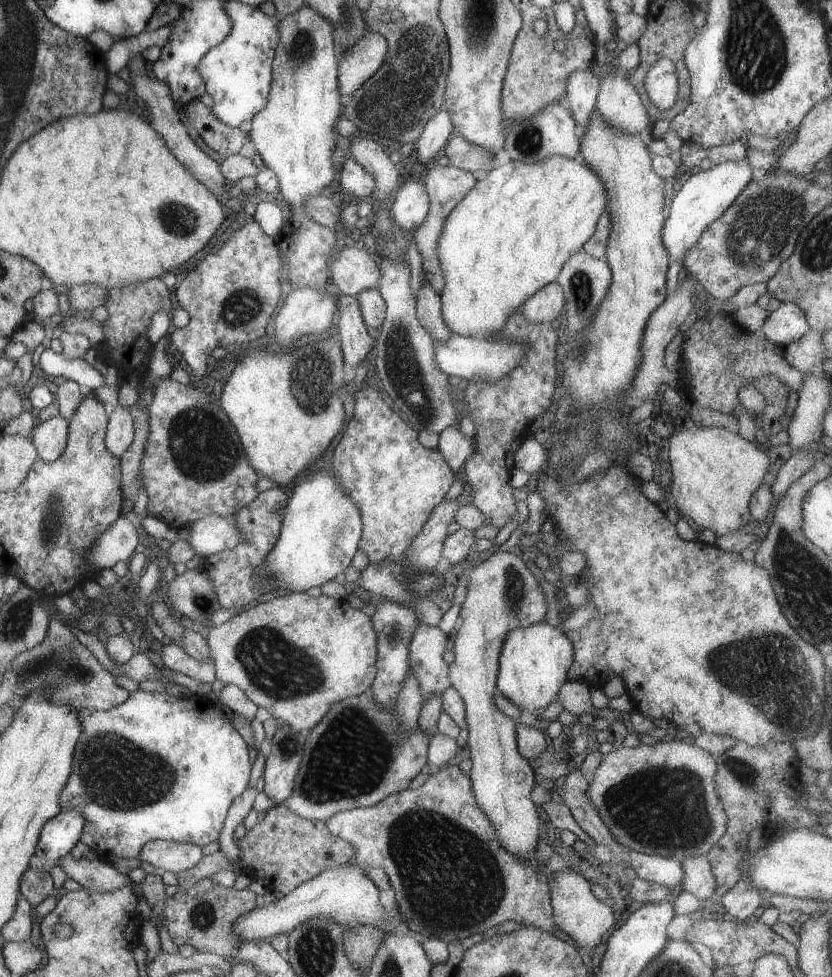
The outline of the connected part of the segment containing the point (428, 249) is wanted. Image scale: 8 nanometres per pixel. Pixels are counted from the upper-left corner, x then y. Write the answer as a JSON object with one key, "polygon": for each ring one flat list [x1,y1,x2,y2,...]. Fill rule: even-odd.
{"polygon":[[434,164,428,169,421,180,426,188,426,193,429,197,429,206,424,221,414,230,412,239,416,245,416,250,420,253,421,269,423,270,423,277,431,285,433,291,439,294,443,287,444,280,438,264,438,258,435,254,436,241,439,237,441,227,443,226,445,217,453,210,453,207,467,194,468,190,477,181,476,174,464,171,463,169,447,165,440,166]]}

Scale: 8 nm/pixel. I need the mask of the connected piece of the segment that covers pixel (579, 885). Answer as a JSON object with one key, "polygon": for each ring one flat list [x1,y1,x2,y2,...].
{"polygon":[[569,868,554,872,548,885,554,924,570,936,577,946,586,948,587,952,592,954,595,946,601,942,601,936,615,922,612,907,607,902,600,901,591,892,586,876,575,874]]}

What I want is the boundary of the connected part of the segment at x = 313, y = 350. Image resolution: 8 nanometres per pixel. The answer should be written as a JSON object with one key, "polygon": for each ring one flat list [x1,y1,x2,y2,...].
{"polygon":[[331,338,281,354,253,352,236,364,223,386,220,407,235,427,247,462,259,478,270,478,277,487,289,491,289,484,295,477,307,472,306,468,331,444,331,438,339,432,343,424,343,399,346,392,343,392,341,364,343,362,339,344]]}

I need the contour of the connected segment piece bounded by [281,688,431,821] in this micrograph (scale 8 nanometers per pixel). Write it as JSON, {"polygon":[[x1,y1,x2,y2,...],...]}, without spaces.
{"polygon":[[370,688,360,695,336,702,323,715,323,718,306,733,303,754,294,778,292,793,281,805,300,817,326,821,332,814,359,807,370,807,391,793,407,789,407,785,419,774,426,763,428,733,422,733,418,727,407,739,402,738,402,729,398,726,393,709,380,707,370,697]]}

